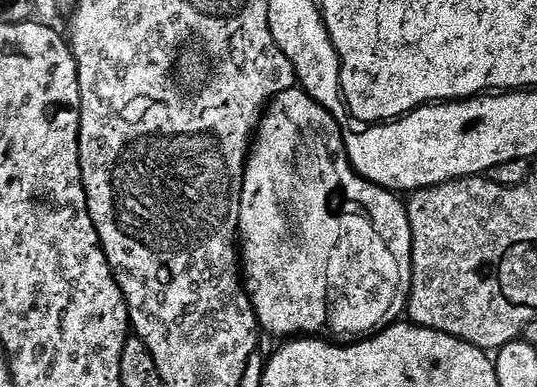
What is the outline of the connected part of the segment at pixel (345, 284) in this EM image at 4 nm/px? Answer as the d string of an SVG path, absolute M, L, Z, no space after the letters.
M294 87L283 91L279 96L274 97L269 102L267 108L264 110L263 116L255 130L255 140L251 145L251 152L248 154L245 162L245 181L241 185L241 210L239 211L239 257L243 262L243 284L245 292L249 295L249 301L253 305L253 312L257 314L257 324L266 334L272 335L277 339L293 339L298 335L329 335L325 333L334 333L334 338L337 339L357 339L362 335L372 335L382 327L388 326L390 323L396 322L397 317L406 312L409 308L409 296L406 295L405 289L411 291L412 287L412 231L409 226L409 210L404 200L400 201L396 192L388 189L382 189L381 186L373 184L371 181L366 181L356 169L349 163L349 152L345 149L345 140L341 134L341 125L331 116L328 111L321 106L310 93L305 92L300 87Z

